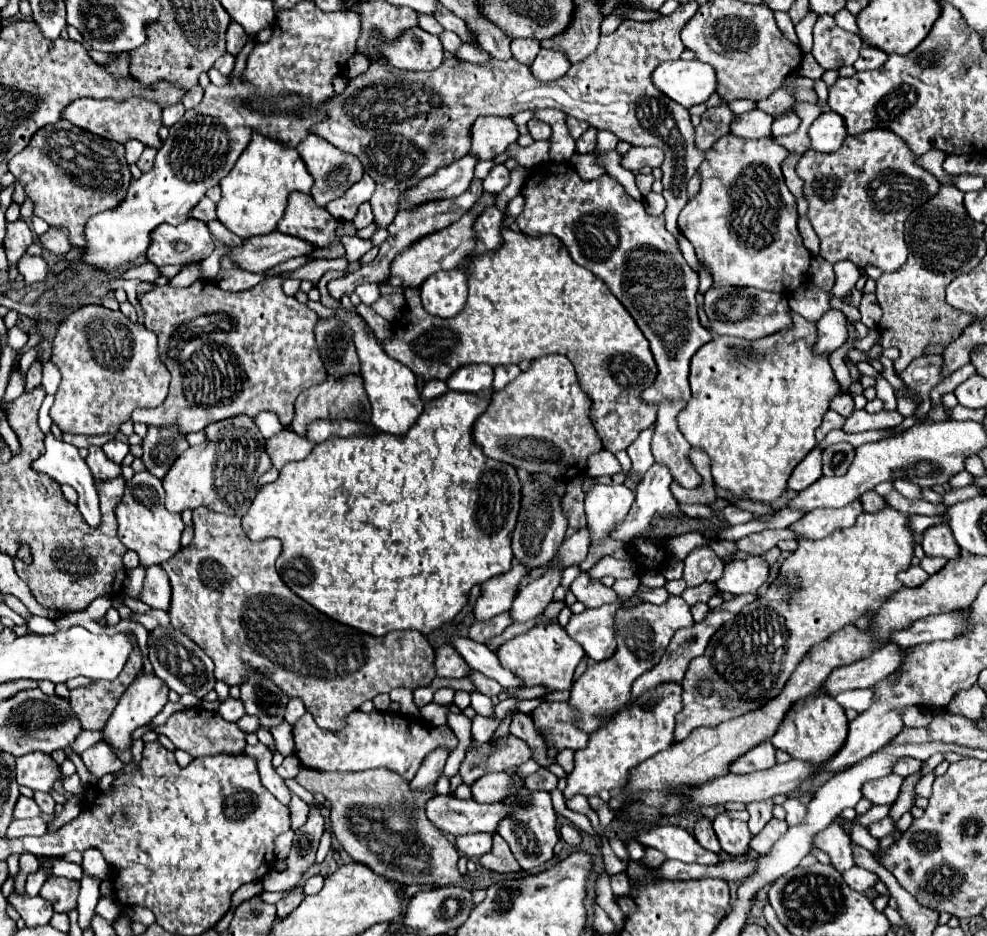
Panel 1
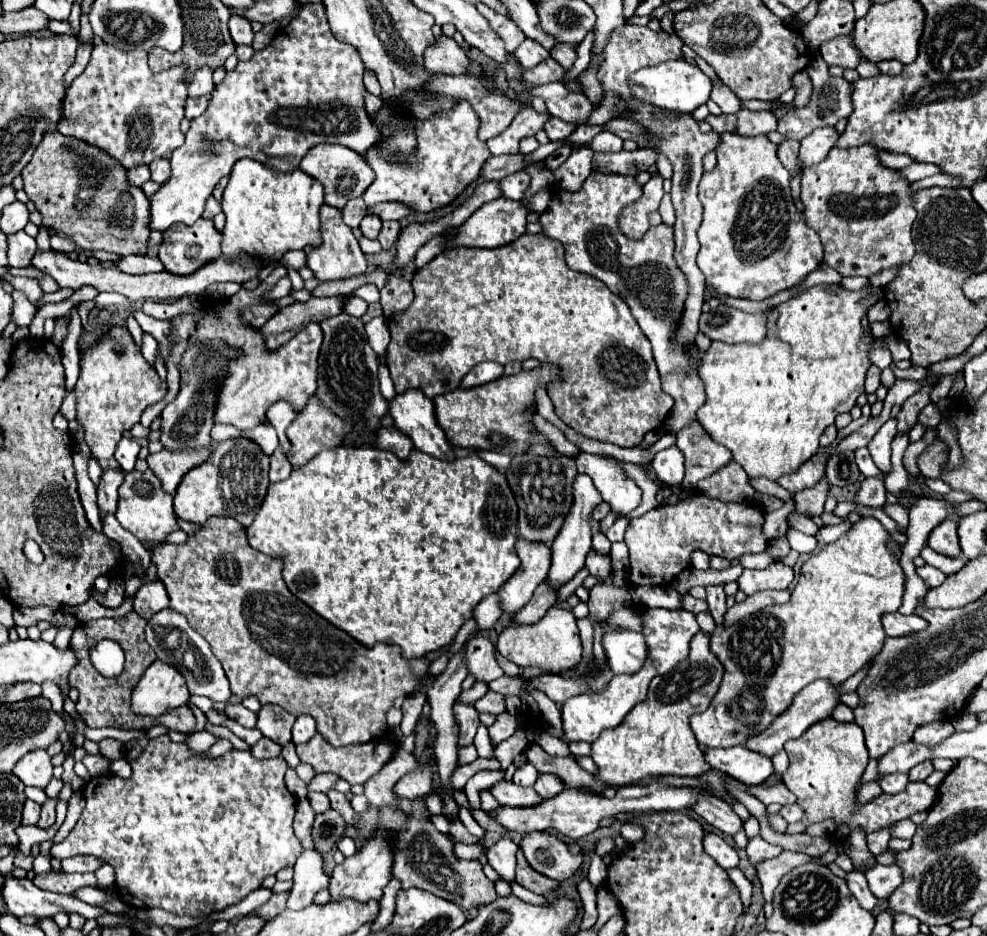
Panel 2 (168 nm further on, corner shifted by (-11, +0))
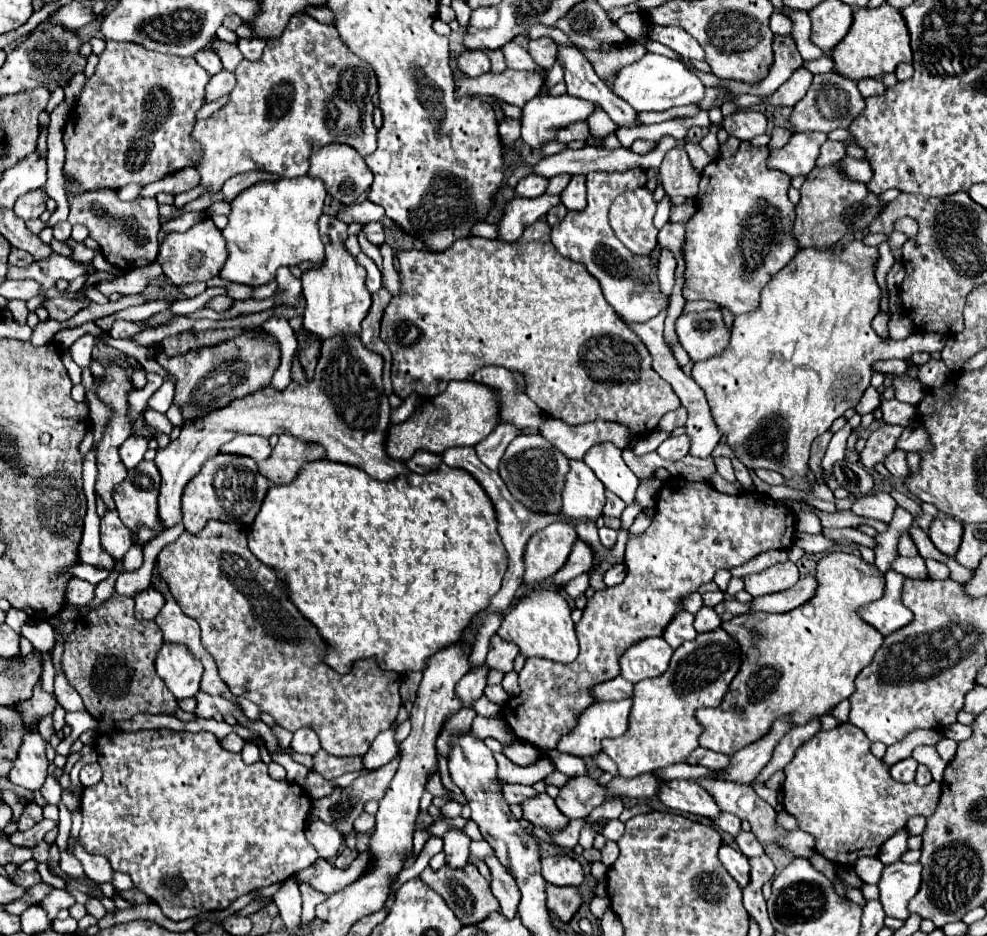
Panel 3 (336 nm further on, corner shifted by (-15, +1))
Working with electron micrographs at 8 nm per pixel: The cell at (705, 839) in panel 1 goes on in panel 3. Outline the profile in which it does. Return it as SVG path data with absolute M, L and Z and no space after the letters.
M722 845L720 851L718 851L718 859L722 861L722 865L726 867L726 871L740 883L740 887L746 887L748 885L748 871L750 871L750 865L748 865L748 859L746 855L742 855L738 849L732 849L730 845Z

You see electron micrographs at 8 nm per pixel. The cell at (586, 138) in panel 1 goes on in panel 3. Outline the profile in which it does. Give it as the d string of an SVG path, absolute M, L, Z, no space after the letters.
M572 175L568 187L560 195L562 203L568 211L580 211L586 203L586 177L584 175Z

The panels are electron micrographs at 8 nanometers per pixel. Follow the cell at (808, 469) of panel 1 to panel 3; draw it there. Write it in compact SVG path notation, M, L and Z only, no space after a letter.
M756 469L756 475L770 485L784 485L784 481L786 481L784 475L780 475L776 471L768 471L768 469Z

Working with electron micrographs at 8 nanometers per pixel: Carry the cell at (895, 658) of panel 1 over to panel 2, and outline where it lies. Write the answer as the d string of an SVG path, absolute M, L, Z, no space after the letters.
M814 680L812 684L808 684L806 688L802 688L794 702L790 704L790 708L786 712L782 712L760 736L754 736L754 738L748 738L746 740L746 748L752 750L752 752L760 752L764 756L774 756L778 750L782 750L784 742L792 740L792 738L798 738L800 734L804 734L812 724L824 720L824 718L830 718L832 710L838 706L840 702L840 696L836 692L836 686L832 686L828 680Z

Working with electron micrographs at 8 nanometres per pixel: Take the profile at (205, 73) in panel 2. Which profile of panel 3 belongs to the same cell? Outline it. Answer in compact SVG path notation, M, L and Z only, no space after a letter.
M202 49L202 51L198 51L194 57L198 59L198 63L200 63L210 75L220 73L222 63L220 63L220 57L218 57L216 53L210 53L210 51L204 51L204 49Z

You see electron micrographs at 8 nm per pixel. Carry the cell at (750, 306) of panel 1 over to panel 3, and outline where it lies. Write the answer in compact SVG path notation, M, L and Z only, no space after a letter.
M720 309L680 315L676 321L676 335L690 359L702 361L720 355L730 341L732 331L724 325Z

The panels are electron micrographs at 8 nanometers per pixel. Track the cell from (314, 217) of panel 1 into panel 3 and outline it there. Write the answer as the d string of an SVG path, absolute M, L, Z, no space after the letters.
M322 215L318 225L322 243L326 245L326 259L320 267L302 275L302 293L306 297L306 311L302 317L304 329L312 333L316 331L322 339L336 333L360 333L360 323L372 305L372 295L364 287L366 269L360 267L344 247L344 239L348 239L348 225L344 221L332 215Z

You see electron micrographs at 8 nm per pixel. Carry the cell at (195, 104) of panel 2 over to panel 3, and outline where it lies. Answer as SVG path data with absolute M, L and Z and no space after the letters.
M222 69L218 75L210 77L210 81L208 81L208 85L206 85L206 103L212 103L212 101L228 95L234 85L236 85L234 73Z

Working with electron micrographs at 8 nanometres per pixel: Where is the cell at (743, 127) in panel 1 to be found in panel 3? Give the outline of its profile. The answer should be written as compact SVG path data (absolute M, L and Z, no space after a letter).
M738 111L734 115L724 117L722 127L728 131L728 135L738 137L740 141L750 141L756 135L764 133L768 125L768 119L760 111Z

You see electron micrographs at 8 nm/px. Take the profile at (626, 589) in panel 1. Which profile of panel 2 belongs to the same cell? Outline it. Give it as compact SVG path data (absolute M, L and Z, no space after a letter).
M606 632L604 634L604 652L608 666L614 674L636 674L646 658L648 658L648 646L640 632Z

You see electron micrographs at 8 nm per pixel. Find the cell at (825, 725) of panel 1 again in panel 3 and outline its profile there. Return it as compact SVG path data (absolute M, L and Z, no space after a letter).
M852 723L818 731L796 749L784 773L784 809L798 819L802 831L816 837L816 853L838 865L854 865L864 855L876 857L882 843L912 815L932 815L940 799L940 785L934 781L924 787L896 783L882 759L872 755L864 731Z

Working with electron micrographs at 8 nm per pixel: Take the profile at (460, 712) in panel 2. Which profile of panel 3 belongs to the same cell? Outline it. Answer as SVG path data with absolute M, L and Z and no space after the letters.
M486 665L478 671L468 671L464 679L460 679L460 683L456 685L456 697L464 707L474 707L474 703L482 697L482 691L486 687L486 673Z

